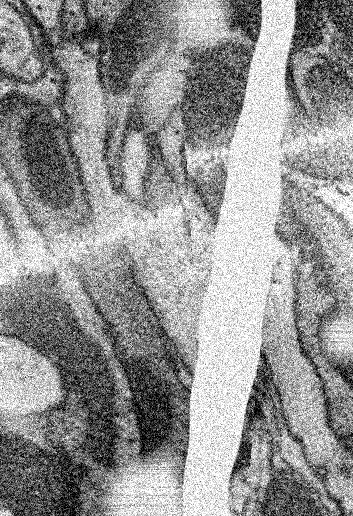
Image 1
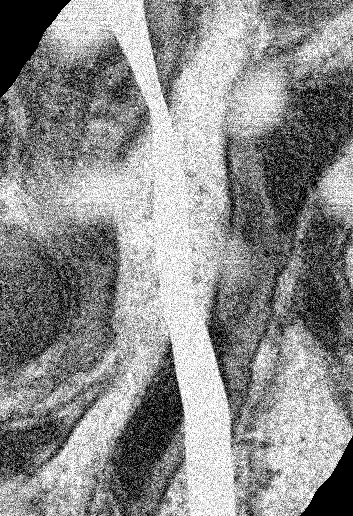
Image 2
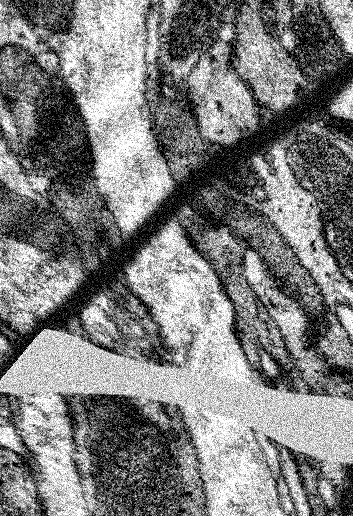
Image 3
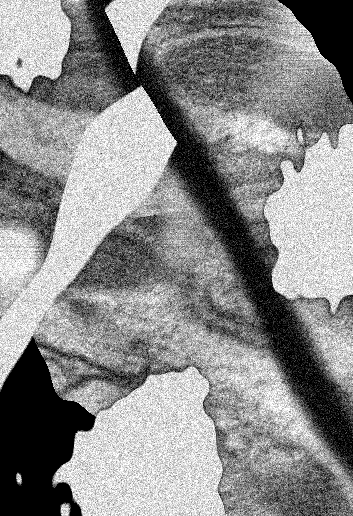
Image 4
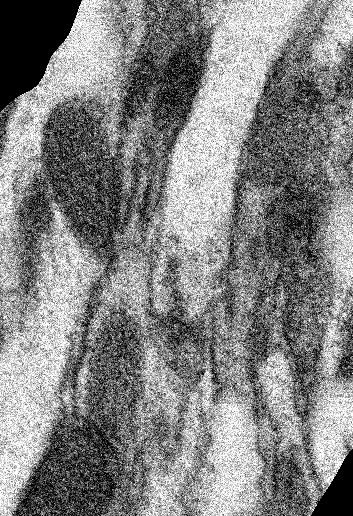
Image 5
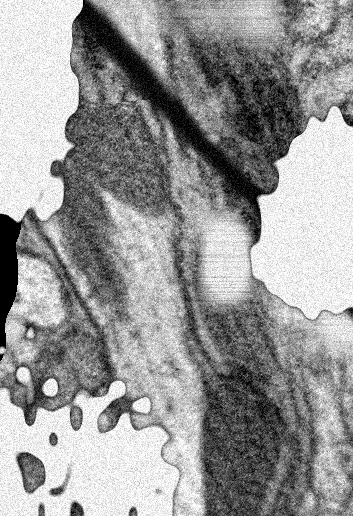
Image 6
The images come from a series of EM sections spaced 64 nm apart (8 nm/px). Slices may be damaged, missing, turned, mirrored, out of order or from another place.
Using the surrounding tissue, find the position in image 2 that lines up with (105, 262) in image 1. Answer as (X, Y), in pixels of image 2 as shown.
(241, 301)

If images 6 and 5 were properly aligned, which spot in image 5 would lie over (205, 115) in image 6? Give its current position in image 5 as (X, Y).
(255, 198)

